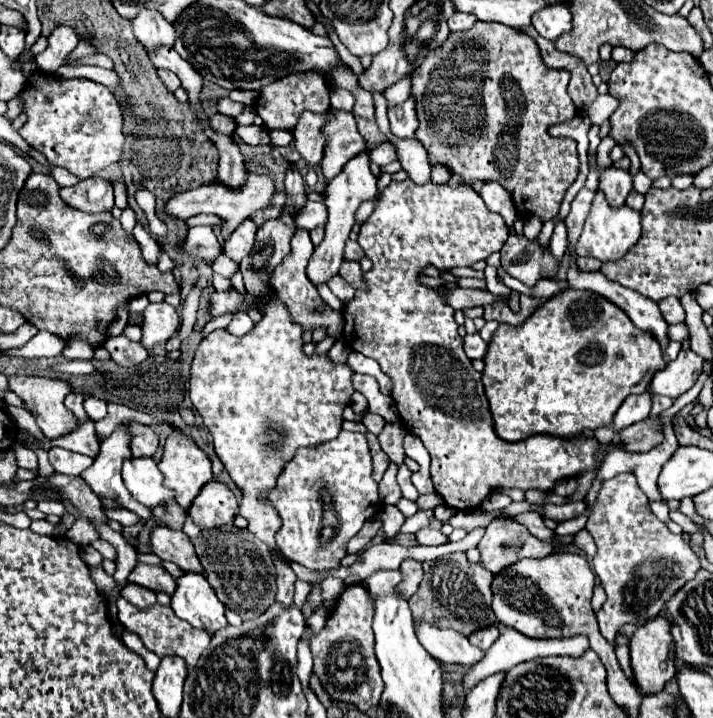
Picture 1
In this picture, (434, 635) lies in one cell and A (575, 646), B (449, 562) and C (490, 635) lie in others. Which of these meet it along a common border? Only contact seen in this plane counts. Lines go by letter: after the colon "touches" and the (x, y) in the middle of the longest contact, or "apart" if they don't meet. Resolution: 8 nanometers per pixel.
A: touches (478, 660)
B: touches (442, 627)
C: touches (475, 645)

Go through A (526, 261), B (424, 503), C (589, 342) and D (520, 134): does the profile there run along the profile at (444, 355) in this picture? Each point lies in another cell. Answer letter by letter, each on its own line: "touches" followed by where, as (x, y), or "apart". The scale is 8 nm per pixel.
A: touches (504, 243)
B: touches (440, 495)
C: touches (521, 439)
D: touches (464, 182)

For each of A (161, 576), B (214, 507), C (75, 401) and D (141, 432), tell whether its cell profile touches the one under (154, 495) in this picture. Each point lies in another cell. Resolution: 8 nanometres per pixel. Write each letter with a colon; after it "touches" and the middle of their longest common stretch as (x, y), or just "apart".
A: apart
B: apart
C: apart
D: touches (142, 456)

